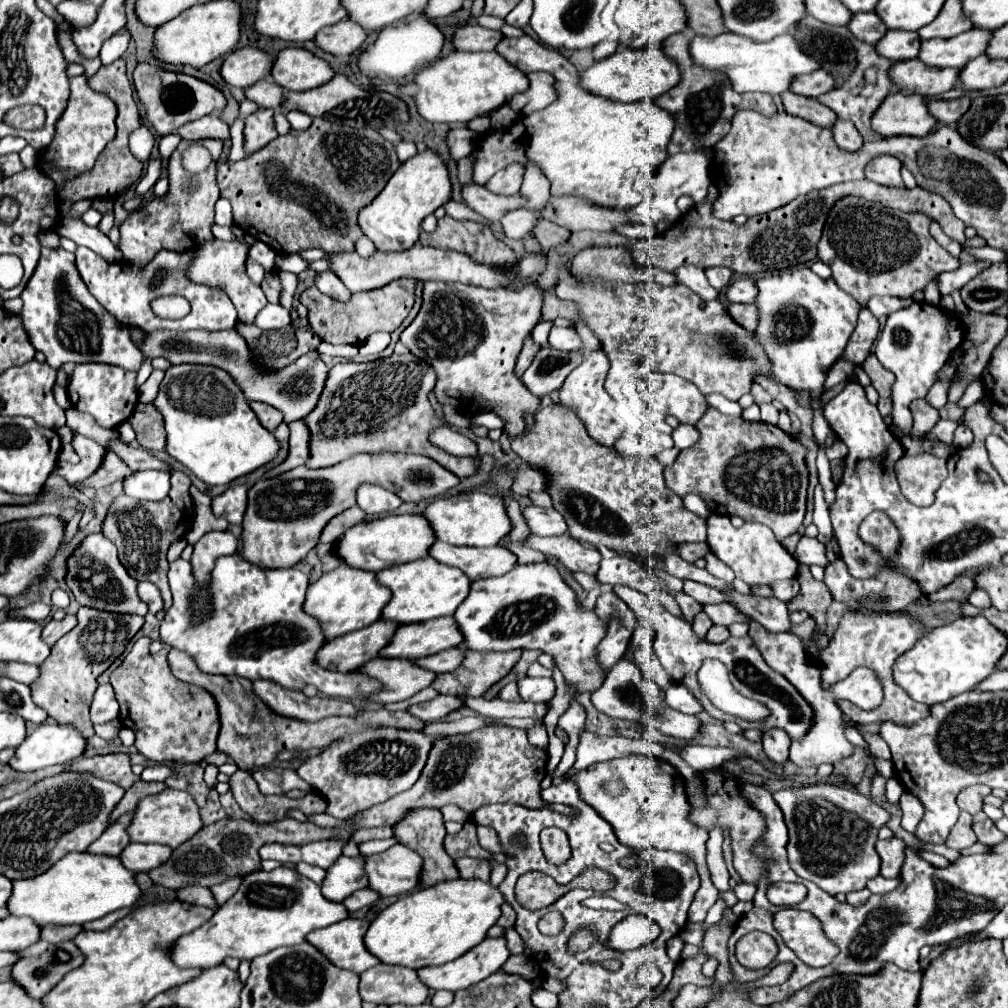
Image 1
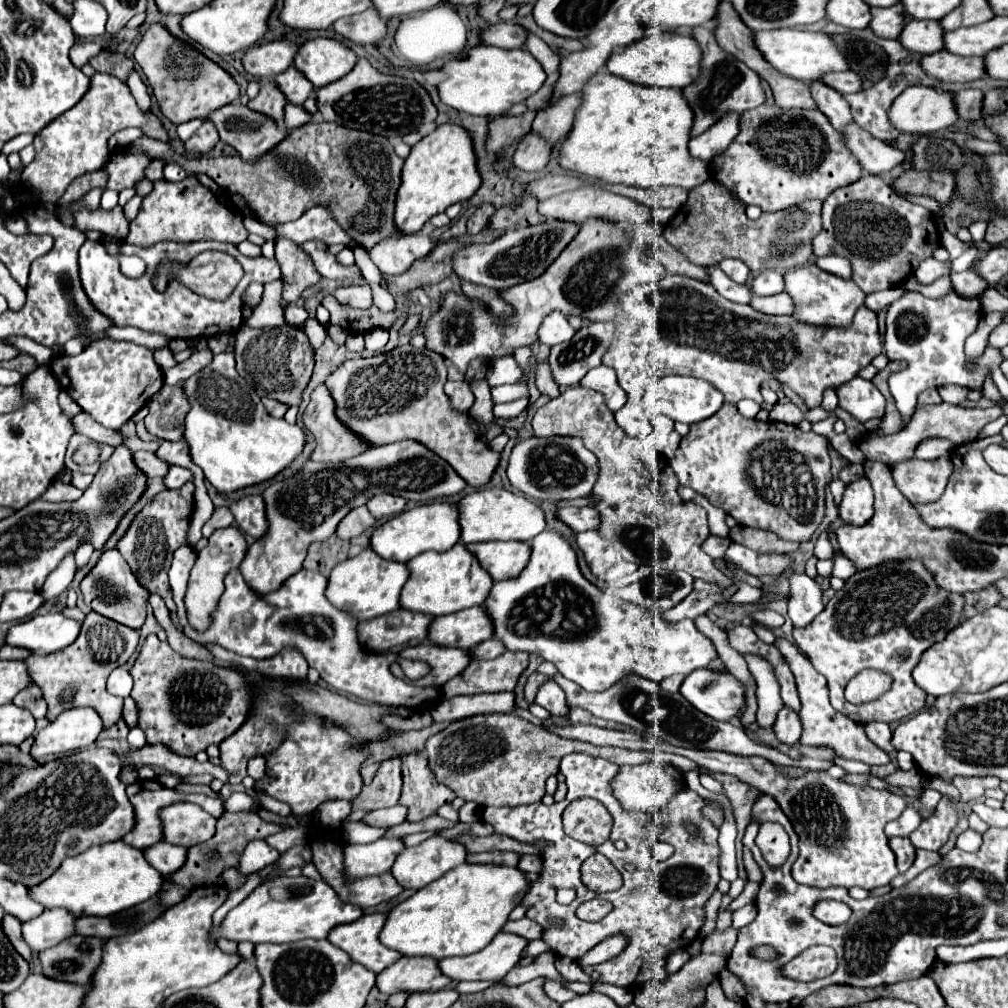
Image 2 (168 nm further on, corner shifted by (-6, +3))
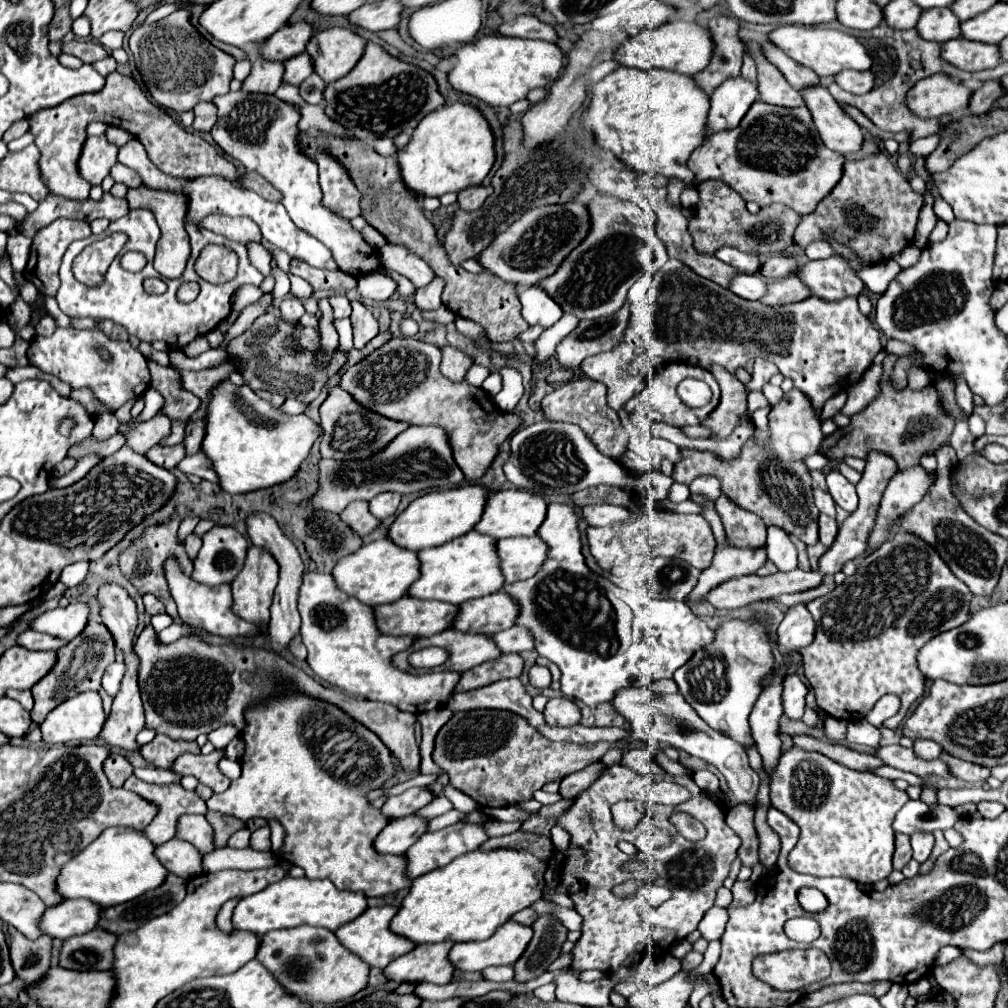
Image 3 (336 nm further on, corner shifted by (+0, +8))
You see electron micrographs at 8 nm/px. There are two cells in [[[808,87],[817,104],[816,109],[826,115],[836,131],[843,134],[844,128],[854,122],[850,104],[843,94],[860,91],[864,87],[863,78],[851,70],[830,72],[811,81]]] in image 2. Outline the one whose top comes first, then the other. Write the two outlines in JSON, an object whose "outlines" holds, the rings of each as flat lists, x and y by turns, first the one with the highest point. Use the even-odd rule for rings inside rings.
{"outlines":[[[851,70,825,73,819,81,841,94,856,93,864,87,863,78]],[[819,80,811,81,808,87,812,98,815,99,815,104,817,104,816,109,826,115,836,131,843,134,844,128,854,122,853,113,846,98]]]}

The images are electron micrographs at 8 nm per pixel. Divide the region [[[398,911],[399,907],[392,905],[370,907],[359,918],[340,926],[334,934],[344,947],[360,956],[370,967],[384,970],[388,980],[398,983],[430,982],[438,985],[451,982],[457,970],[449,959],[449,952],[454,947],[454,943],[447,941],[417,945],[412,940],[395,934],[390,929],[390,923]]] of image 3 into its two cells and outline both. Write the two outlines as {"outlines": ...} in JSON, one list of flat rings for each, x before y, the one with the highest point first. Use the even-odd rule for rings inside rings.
{"outlines":[[[383,904,377,906,377,908,370,907,359,918,340,926,338,930,334,931,334,934,336,934,336,937,344,947,360,956,370,967,385,970,390,962,400,958,400,956,404,956,404,954,407,954,417,945,412,940,399,936,390,929,391,920,398,914,398,911,399,907,392,905]],[[424,943,390,962,384,970,388,980,398,983,448,984,457,968,449,959,449,952,454,943]]]}

